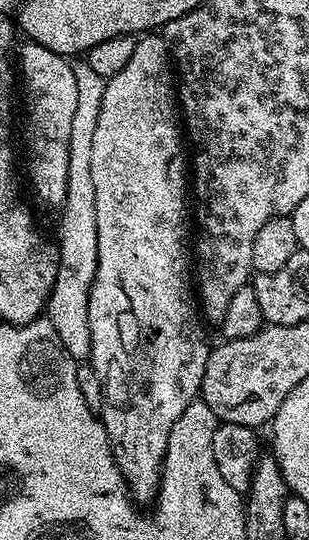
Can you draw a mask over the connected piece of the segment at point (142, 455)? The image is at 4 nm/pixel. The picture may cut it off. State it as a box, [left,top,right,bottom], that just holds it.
[89,34,211,506]

